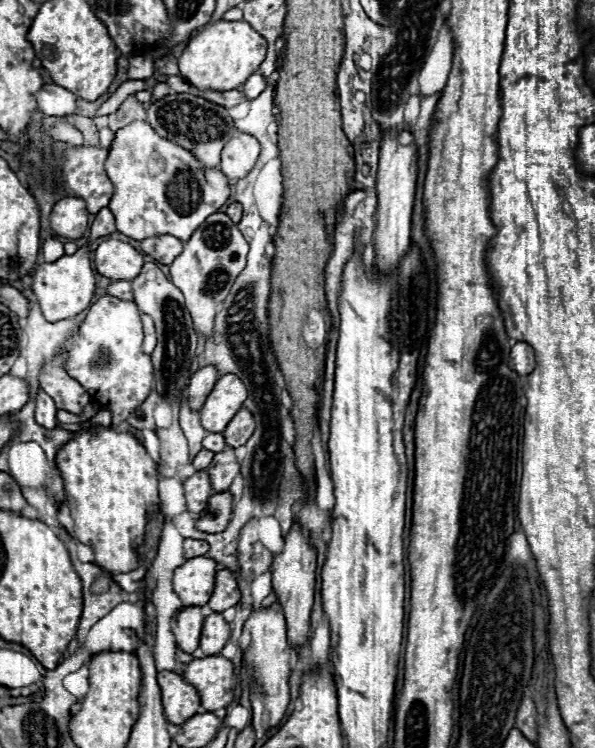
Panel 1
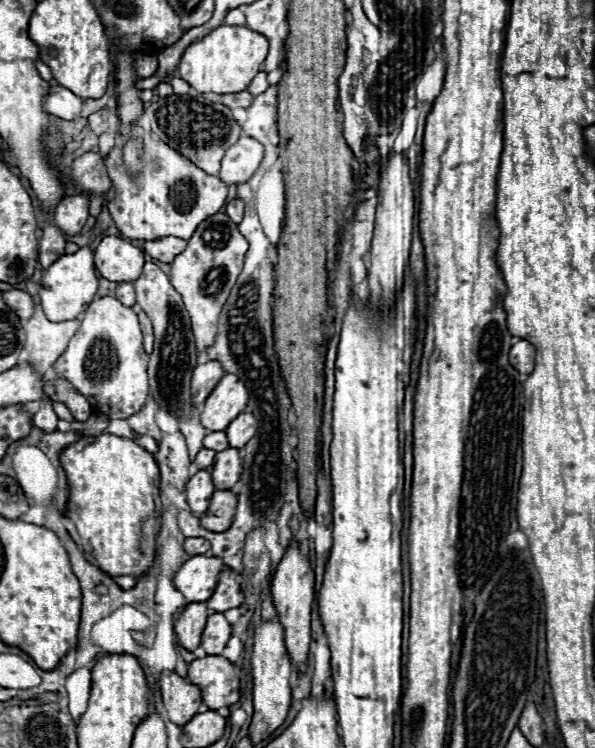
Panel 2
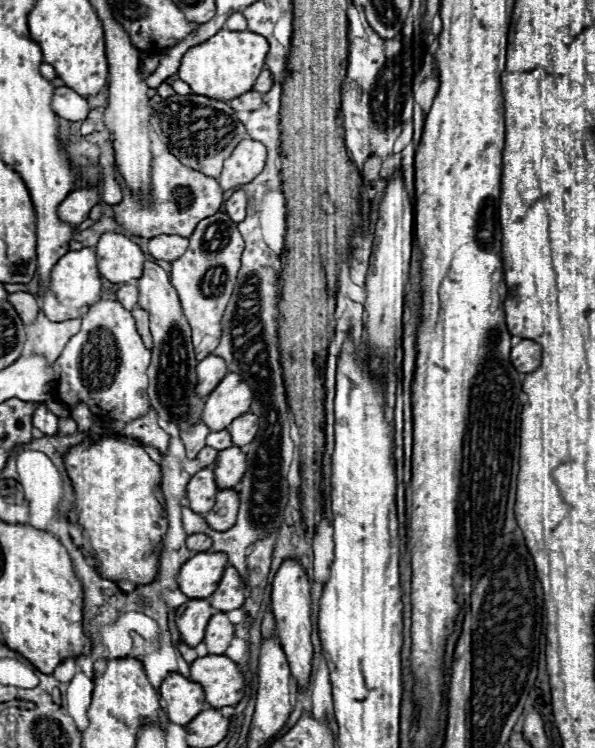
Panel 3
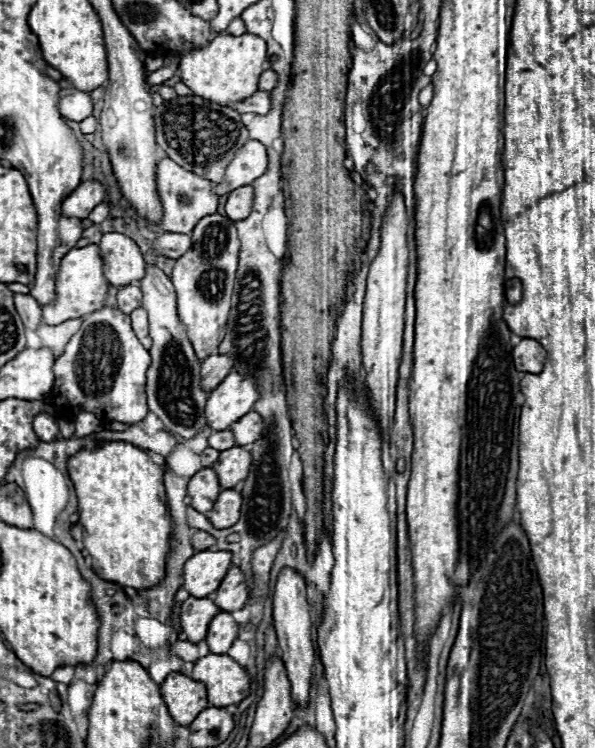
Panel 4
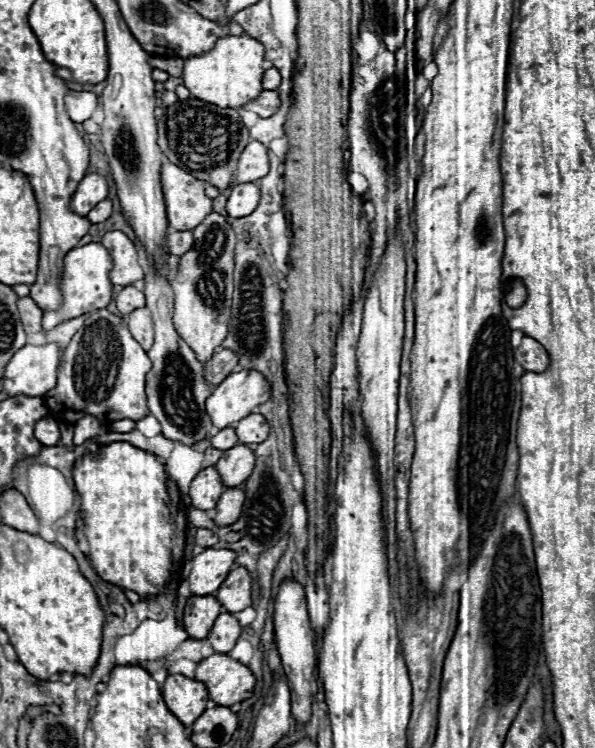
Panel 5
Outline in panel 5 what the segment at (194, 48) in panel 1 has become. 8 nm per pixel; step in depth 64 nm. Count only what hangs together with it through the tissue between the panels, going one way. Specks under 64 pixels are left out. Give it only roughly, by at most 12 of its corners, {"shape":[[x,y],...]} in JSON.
{"shape":[[218,38],[184,58],[184,86],[220,108],[262,92],[264,44]]}

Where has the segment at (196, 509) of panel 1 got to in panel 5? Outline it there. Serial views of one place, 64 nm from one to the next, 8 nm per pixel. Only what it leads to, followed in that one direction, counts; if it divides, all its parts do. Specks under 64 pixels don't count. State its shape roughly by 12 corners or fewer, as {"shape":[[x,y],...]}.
{"shape":[[214,466],[190,484],[192,506],[212,510],[224,484]]}

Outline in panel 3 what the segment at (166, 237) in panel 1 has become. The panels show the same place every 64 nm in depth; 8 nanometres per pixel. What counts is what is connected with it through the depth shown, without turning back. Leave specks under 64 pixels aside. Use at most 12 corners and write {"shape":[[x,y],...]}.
{"shape":[[156,236],[148,252],[156,260],[172,262],[188,248],[188,238]]}

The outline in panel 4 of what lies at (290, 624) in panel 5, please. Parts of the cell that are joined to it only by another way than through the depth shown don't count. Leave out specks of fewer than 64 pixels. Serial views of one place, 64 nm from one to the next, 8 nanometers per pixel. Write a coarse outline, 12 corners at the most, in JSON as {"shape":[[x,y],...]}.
{"shape":[[278,574],[272,602],[292,698],[306,706],[314,644],[304,576]]}

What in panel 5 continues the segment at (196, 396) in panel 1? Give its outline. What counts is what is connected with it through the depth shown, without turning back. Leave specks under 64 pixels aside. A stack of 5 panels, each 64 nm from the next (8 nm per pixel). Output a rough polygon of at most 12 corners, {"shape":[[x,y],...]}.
{"shape":[[216,352],[204,364],[204,378],[216,386],[232,374],[238,354]]}

